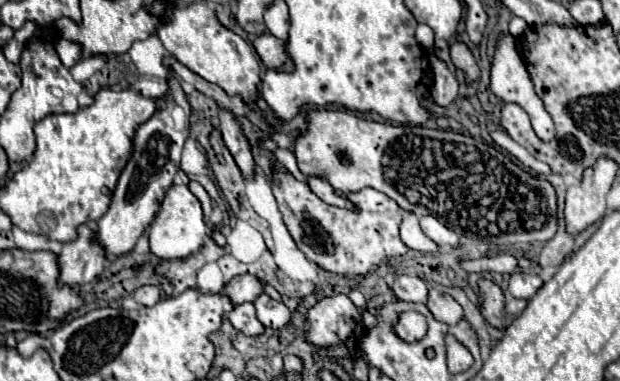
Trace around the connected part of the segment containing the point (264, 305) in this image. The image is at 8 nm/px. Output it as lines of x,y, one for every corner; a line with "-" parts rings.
265,292
253,302
255,310
257,310
257,318
265,328
281,328
285,324
289,324
291,312
287,310
287,306
283,302
275,302
271,300

